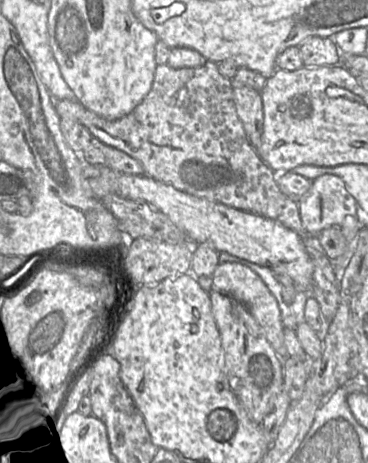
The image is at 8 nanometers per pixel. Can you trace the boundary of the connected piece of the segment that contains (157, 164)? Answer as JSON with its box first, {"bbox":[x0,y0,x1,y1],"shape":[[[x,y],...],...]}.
{"bbox":[55,60,340,326],"shape":[[[207,60],[201,67],[178,69],[168,64],[157,65],[150,92],[132,112],[117,120],[107,120],[97,115],[85,108],[77,99],[55,100],[55,109],[60,118],[80,123],[105,145],[125,152],[139,161],[145,175],[185,193],[278,221],[296,232],[314,265],[311,296],[317,300],[322,315],[330,326],[340,303],[340,282],[337,281],[331,261],[315,238],[304,229],[298,202],[281,192],[277,183],[278,174],[262,160],[251,145],[237,115],[232,81],[220,74],[217,63]]]}

